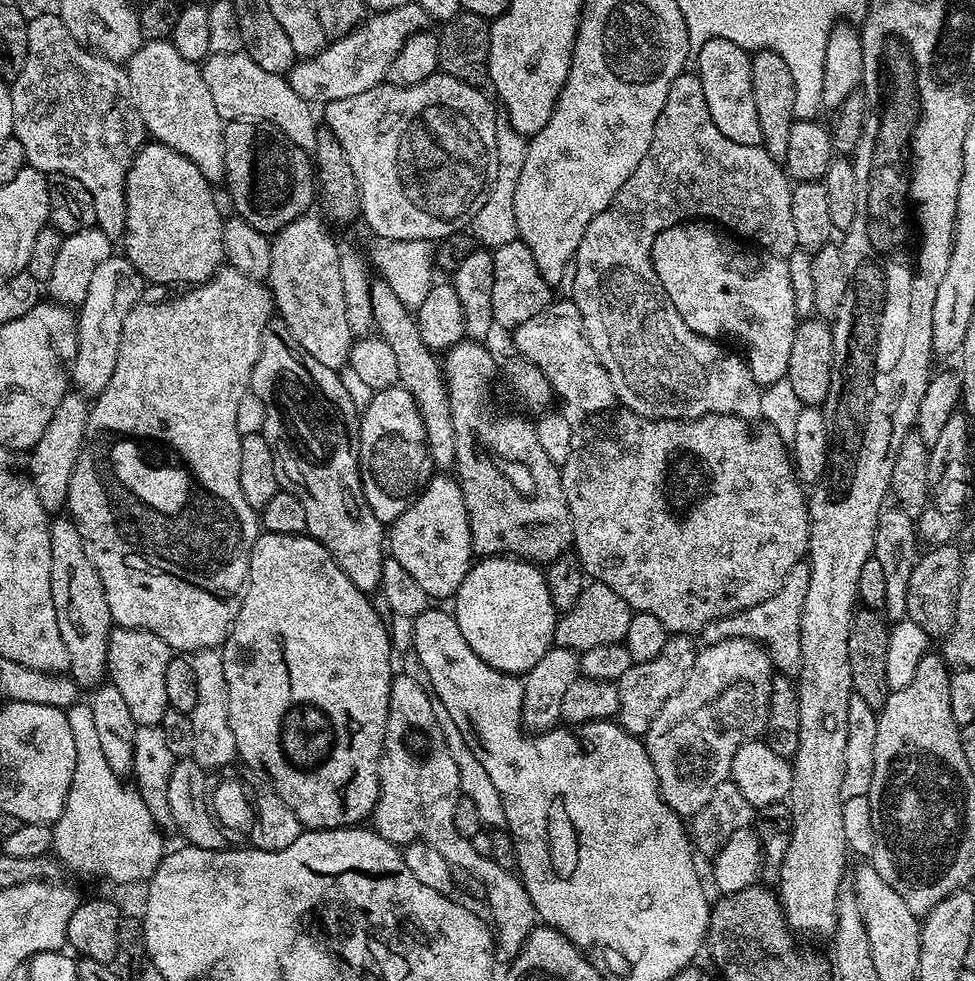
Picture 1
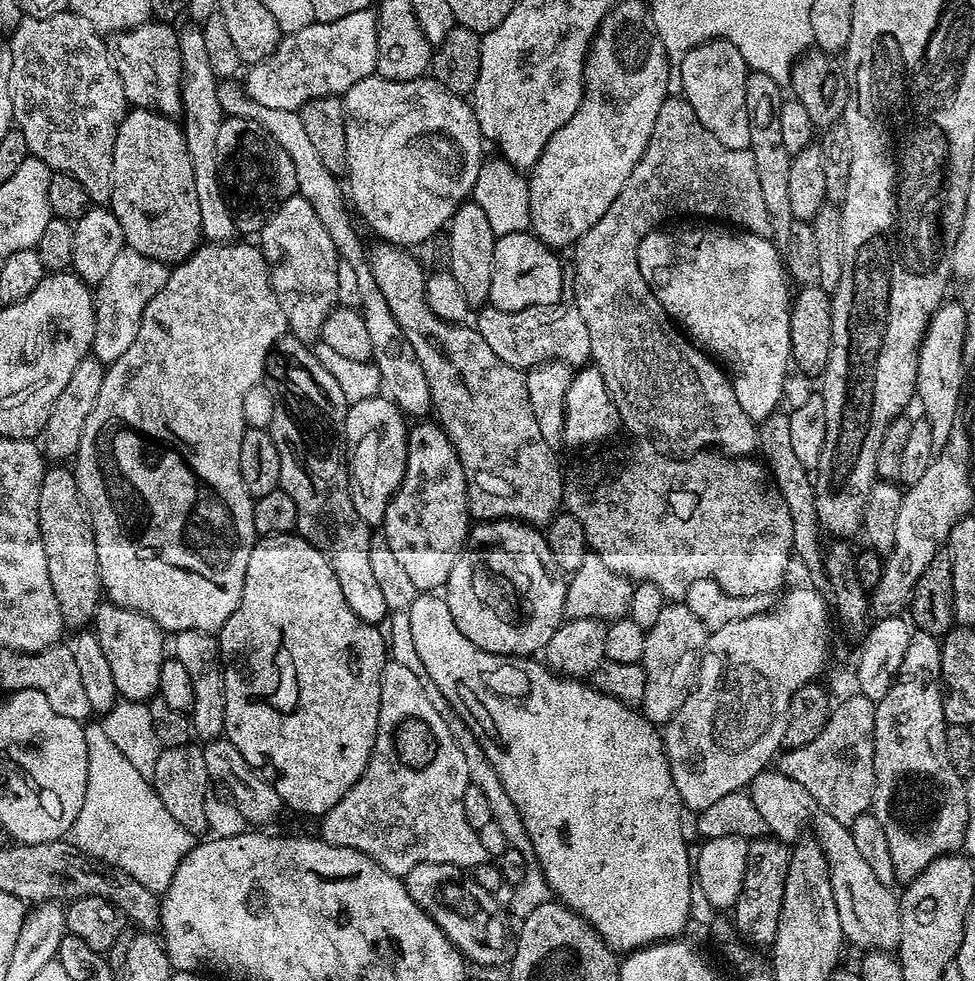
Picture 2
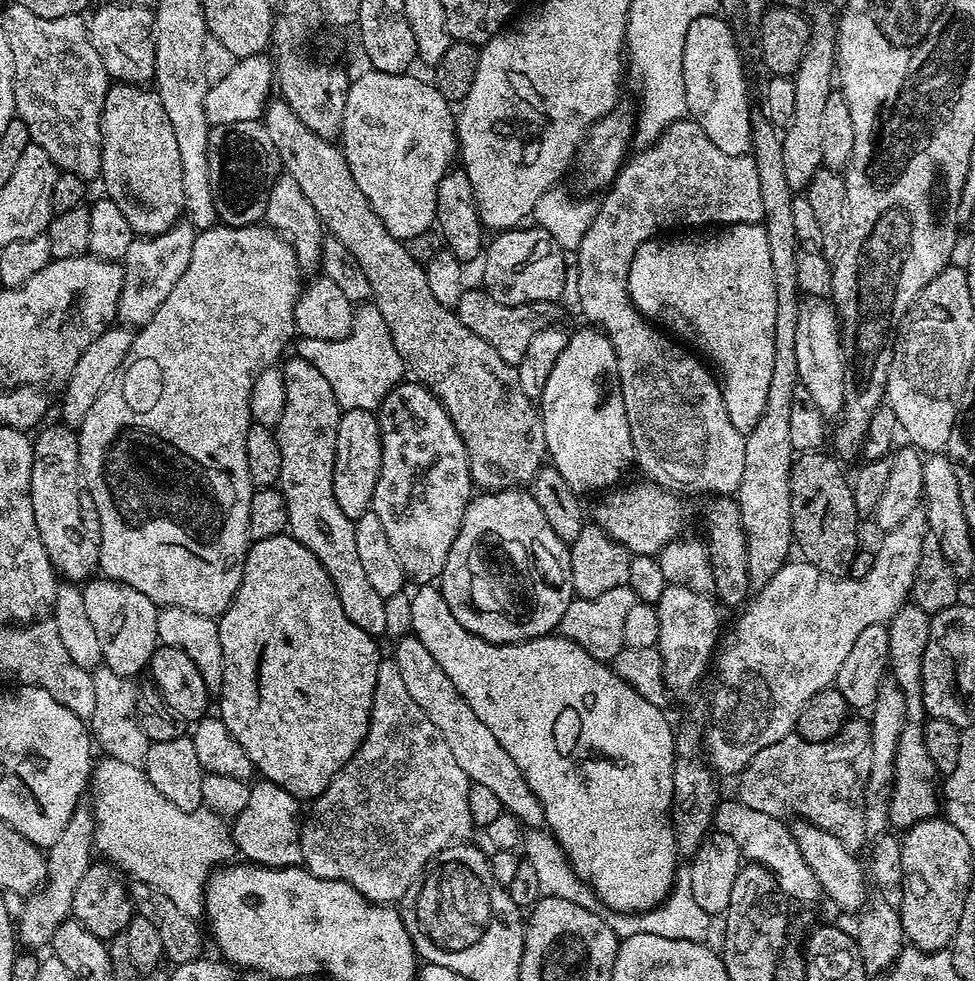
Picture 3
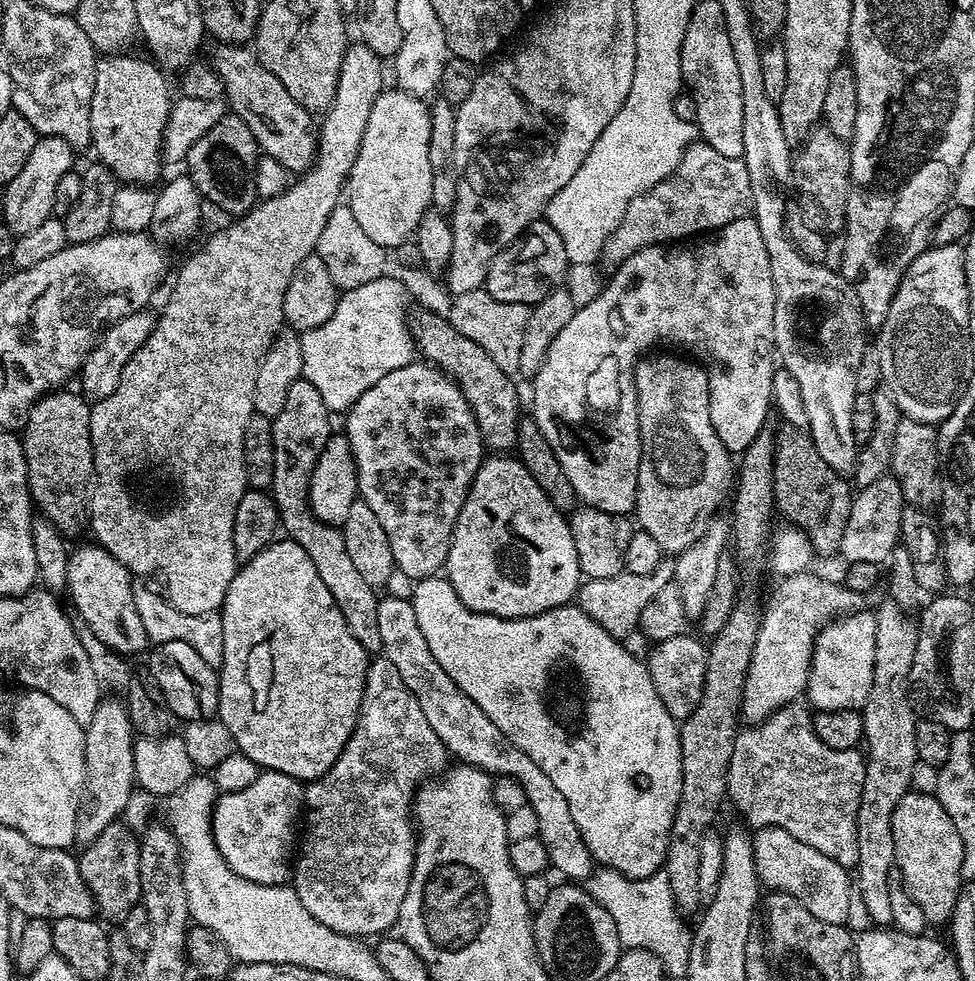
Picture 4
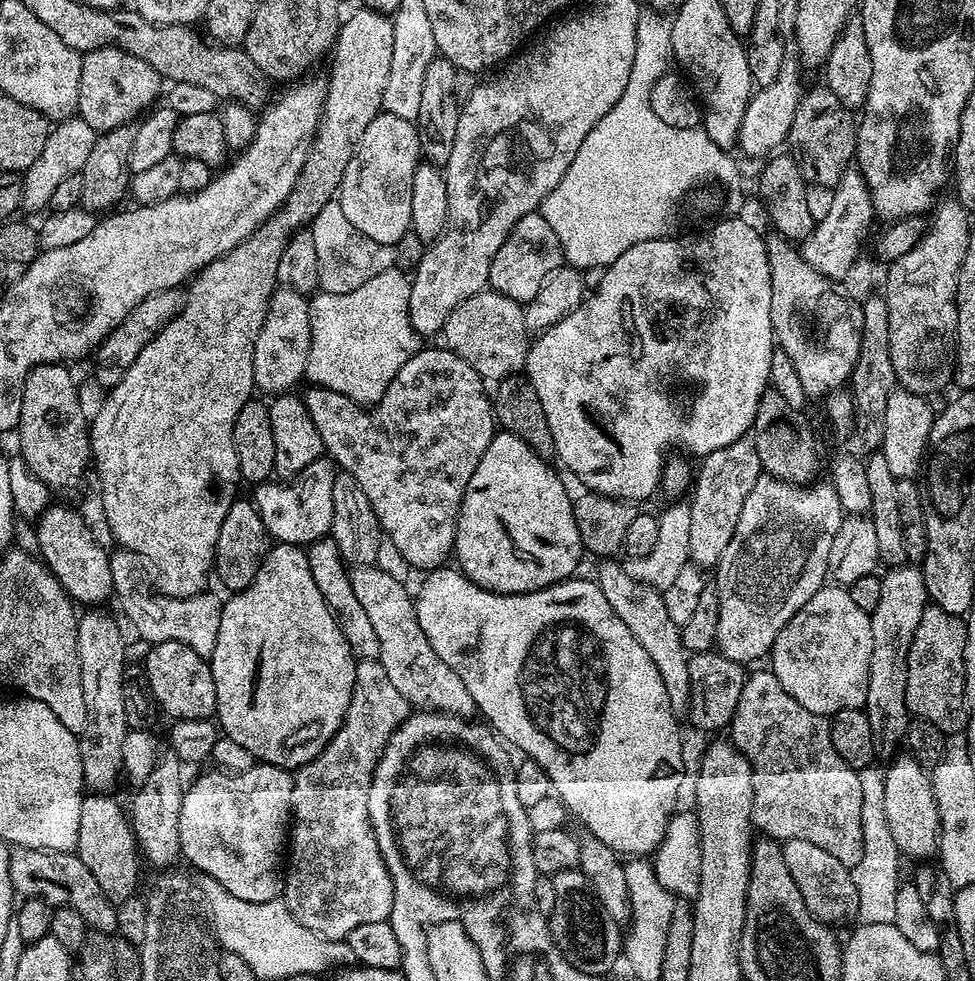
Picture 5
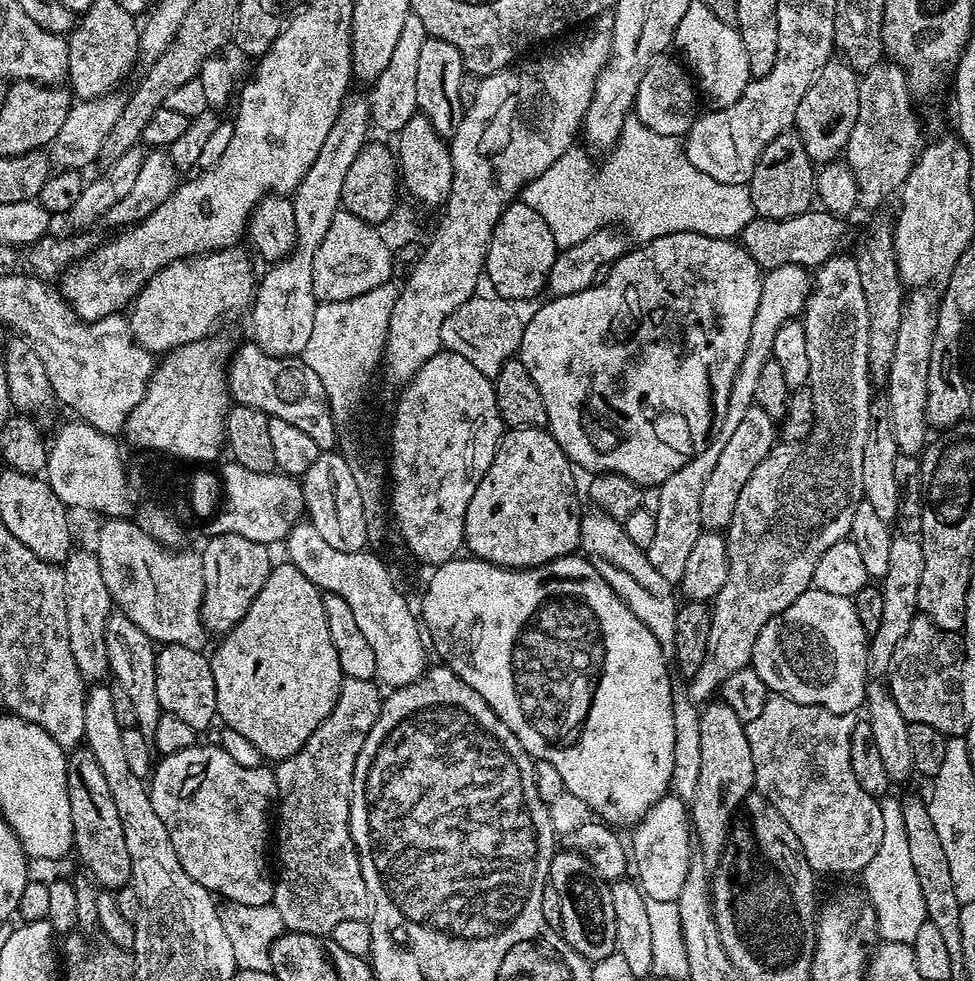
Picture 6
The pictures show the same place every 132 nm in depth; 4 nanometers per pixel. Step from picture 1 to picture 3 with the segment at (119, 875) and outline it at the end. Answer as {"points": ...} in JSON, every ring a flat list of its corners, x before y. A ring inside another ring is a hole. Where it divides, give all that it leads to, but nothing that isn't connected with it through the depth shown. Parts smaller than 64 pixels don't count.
{"points":[[107,755,101,759,95,761,91,774,94,788,96,784,96,804,91,805,96,815,95,851,99,855,101,852,105,861,112,862,117,859,112,844,124,844,124,861,118,864,121,873,132,875,133,881,150,886,158,894,166,894,182,914,203,917,204,885,208,877,217,866,237,855,225,817,203,806,192,812,178,810,174,802,166,802,154,790,154,782,150,782,143,767,130,766]]}

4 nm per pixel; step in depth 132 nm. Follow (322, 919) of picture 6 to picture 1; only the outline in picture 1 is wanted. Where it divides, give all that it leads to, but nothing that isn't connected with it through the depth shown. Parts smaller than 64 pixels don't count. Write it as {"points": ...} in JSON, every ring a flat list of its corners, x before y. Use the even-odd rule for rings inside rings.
{"points":[[393,675,384,749,380,755,380,793,370,817,371,827,397,846,417,842,434,846,453,869,461,868,462,873,484,882,497,953,511,962,538,927,534,902,530,902,530,894,526,894,526,886,516,872,502,870,491,856,478,854,471,839,454,830,454,806,461,795,458,766,448,748,447,735,438,726,438,718,434,718,430,696,414,678]]}

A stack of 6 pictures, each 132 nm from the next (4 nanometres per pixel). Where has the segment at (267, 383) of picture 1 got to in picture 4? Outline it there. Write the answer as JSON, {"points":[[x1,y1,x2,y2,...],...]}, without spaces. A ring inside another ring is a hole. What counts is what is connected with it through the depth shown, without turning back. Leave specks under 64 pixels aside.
{"points":[[299,379,290,386,286,394,286,402,282,410,272,417,272,433,274,434,274,478,270,495,276,501,279,523,286,531,287,539,298,542,306,554,310,554,310,562,326,582,330,594,334,594,334,602,338,602,338,610,342,610,342,618,346,618,346,626,350,626,350,634,362,642,369,654,379,653,382,649,382,638,378,635,378,599,377,589,369,586,362,574,350,563,350,553,346,551,343,531,335,524,327,524,312,513,308,504,310,478,314,474,314,466,326,446,330,429,328,429,328,408,324,405,325,393,306,379]]}

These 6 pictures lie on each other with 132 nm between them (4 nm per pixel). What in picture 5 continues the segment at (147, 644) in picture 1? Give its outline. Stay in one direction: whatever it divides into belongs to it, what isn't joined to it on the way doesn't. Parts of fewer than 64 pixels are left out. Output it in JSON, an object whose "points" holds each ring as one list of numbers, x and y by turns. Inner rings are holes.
{"points":[[53,503,40,515,40,519,35,521,34,527,38,536,38,546,40,547,39,559,47,564,48,569,58,578,58,582,67,590,69,597,80,606,100,606,107,596,113,595,112,575,110,574,110,562,112,561,109,549,104,549,96,541,94,533,88,529,88,524,72,508,67,508,67,503]]}

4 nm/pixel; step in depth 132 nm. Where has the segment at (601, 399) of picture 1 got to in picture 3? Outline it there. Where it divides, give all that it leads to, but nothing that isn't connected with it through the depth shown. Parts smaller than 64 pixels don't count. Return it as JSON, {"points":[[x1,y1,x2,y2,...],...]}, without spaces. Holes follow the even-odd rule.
{"points":[[469,287,462,294,462,298,458,298,458,306,454,310,456,316,462,322,462,326,466,326,466,330,474,330,474,334,478,334,482,342,494,346,500,357,506,358,506,362,514,365,520,363,522,354,526,354,530,338,534,338,538,330,553,327,559,321,556,319,562,316,561,305,551,300,529,304,499,304,494,302,494,298,490,298,487,292,476,288]]}

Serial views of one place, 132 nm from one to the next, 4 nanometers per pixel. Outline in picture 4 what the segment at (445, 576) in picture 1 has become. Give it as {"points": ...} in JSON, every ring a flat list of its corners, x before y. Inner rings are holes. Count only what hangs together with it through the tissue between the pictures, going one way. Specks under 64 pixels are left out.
{"points":[[413,362,402,366,402,370,390,370,386,378,381,378,379,382,374,382,374,386,363,389,360,396,352,404,352,409,348,412,348,417,344,420,343,435,348,437,352,444,352,450,356,453,356,474,358,476,358,496,359,499,374,510,378,517,378,522,382,522,382,530,386,530,386,538,390,542,390,551,394,554,396,571,402,574,410,574,412,581,424,580,428,576,435,576,443,569,450,554,450,542,454,534,454,526,458,522,458,514,462,514,462,506,468,497,468,491,473,482,476,481,476,472,486,459,486,449,484,439,478,430,478,422,472,413,470,402,462,394,462,390,440,368,431,362]]}

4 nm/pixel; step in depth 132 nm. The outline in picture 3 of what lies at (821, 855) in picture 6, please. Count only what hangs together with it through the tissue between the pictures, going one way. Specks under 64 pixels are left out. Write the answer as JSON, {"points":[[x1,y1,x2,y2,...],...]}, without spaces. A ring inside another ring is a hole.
{"points":[[850,718,844,723,844,729,832,740,826,742,806,742,795,734,774,742,774,746,766,746,766,750,758,750,754,758,739,773,740,792,738,798,753,810,762,810,762,814,781,818,796,817,807,820,829,832,842,842,851,852,859,853,864,840,869,839,864,817,864,787,870,778,870,758,872,757,872,725,867,719]]}

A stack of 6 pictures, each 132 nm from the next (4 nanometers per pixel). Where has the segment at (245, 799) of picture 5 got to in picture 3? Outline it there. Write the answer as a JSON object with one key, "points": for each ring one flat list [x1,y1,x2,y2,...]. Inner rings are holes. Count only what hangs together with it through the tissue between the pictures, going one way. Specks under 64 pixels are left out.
{"points":[[261,779,260,784,250,787,248,805,231,821,232,843,245,861,261,864,264,868,294,868,303,865,302,842,302,804,282,786]]}

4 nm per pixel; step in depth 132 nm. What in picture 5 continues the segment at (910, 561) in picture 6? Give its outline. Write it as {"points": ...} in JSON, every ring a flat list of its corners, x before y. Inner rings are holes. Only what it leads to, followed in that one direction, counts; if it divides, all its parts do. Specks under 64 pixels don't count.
{"points":[[909,562,900,565,899,568,888,568,885,573,882,576,882,599,870,614,874,650,870,654,866,705,874,738,881,749,892,748,898,742,900,744,907,734,910,721,910,713,906,706,908,651,914,638,914,630,918,630,922,610,930,603,923,571,915,563]]}

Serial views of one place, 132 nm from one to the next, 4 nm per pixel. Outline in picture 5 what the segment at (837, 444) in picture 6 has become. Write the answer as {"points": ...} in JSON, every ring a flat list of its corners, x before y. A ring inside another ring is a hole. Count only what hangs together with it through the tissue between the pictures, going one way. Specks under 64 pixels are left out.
{"points":[[761,474,754,482,754,490,750,490,750,494,746,494,746,502,742,505,742,514,738,514,738,526,734,526,734,538,730,538,730,543,726,546,722,558,716,563,714,569,714,575,716,575,714,587,718,594,718,632,714,648,721,656,730,658,730,662,738,662,748,666,751,665,751,660,760,660,763,656,765,659,771,653,782,626,786,626,786,622,790,622,790,618,794,618,794,614,798,614,798,610,802,610,802,606,806,606,806,602,810,602,810,598,814,598,814,594,820,588,825,587,826,581,829,579,830,546,834,546,834,534,838,534,838,526,843,522,846,513,844,507,838,502,838,494,832,483,820,483,812,482,807,486,788,484,785,480]]}

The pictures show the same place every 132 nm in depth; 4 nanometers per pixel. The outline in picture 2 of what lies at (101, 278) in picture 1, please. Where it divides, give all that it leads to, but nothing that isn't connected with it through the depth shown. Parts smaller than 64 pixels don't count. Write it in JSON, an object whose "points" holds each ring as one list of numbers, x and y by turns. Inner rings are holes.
{"points":[[127,246,120,251,118,258,114,258,110,271,94,288,96,305,91,355,95,359,101,360,107,366,122,358,126,350,130,350,130,342,138,338,138,326,142,322,142,314,150,298,154,298,154,294,158,294,158,290,166,286,169,271,169,265,158,262,154,258,146,258,146,254,138,254,133,248]]}

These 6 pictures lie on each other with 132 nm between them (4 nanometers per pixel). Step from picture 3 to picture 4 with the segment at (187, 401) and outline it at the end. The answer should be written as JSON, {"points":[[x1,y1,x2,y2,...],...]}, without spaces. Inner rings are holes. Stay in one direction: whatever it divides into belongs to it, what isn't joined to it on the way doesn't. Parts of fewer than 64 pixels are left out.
{"points":[[363,42,349,43,346,54,342,58,342,70,338,74,338,90,334,90,334,102,323,113,322,119,318,124,318,139,316,142,316,160,306,169,306,171,296,179,289,183,288,188,282,194,277,196,269,196,261,199,253,208,249,210,244,216,233,219,228,222,221,232,216,232,184,265,180,268,180,273,176,276,176,285,172,288,172,293,168,296,168,305,164,308,164,313,161,311,156,318,156,325,150,334,150,338,146,338,146,342,142,342,142,346,134,354,134,358,130,358,130,362,122,370,122,378,118,382,118,390,114,390,106,398,95,401,91,405,92,413,90,414,90,434,92,435,92,471,94,473,94,483,90,488,90,532,94,535,95,543,98,543,108,551,114,558,118,558,118,562,122,562,122,566,126,566,128,571,132,573,133,577,140,578,140,576,157,576,158,579,164,583,163,591,166,593,172,605,178,610,182,610,182,614,206,614,207,612,219,612,224,607,224,599,226,598,226,590,230,586,230,582,234,578,238,567,238,561,234,554,234,510,238,510,238,502,242,502,242,494,249,491,248,479,246,478,246,466,244,465,244,451,242,450,242,434,246,434,246,422,250,422,252,417,252,403,254,402,254,374,258,374,258,366,260,360,264,356,264,352,272,345,272,339,275,338,276,333,285,327,284,311,282,310,282,302,286,298,286,286,290,282,290,278,294,274,294,270,298,270,298,262,302,262,302,258,313,255,318,246,318,240,322,235,322,230,326,225,326,220,330,218,331,212,337,204,341,203,342,193,345,191,348,175,354,166,354,158,358,156,358,146,361,145,362,134,365,133,366,118,369,117,369,112,376,99,380,97,384,84,384,68,382,65,382,58,378,54,374,54,374,50,370,50]]}

